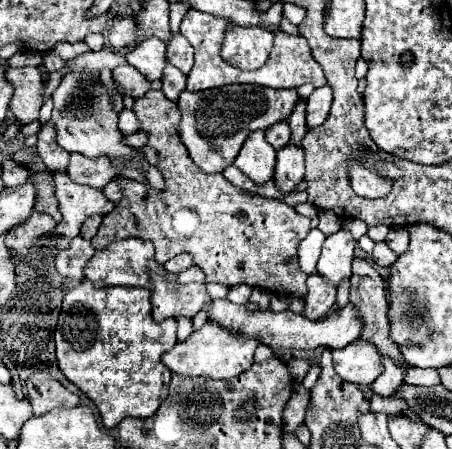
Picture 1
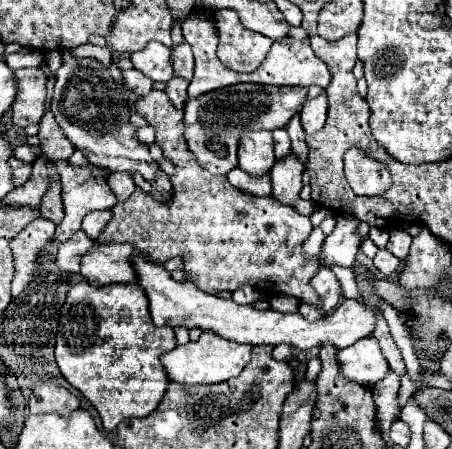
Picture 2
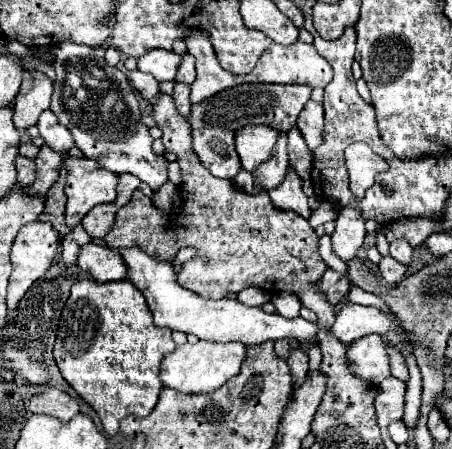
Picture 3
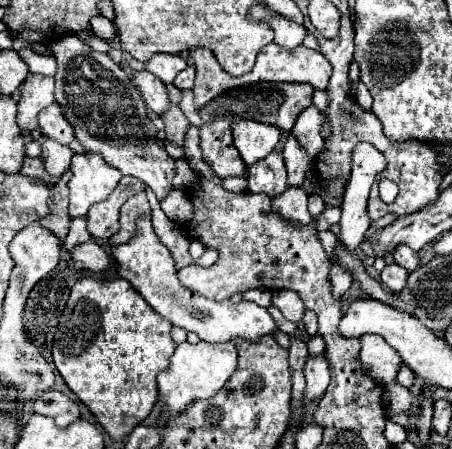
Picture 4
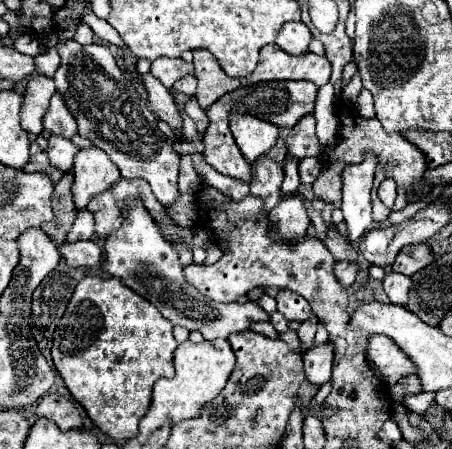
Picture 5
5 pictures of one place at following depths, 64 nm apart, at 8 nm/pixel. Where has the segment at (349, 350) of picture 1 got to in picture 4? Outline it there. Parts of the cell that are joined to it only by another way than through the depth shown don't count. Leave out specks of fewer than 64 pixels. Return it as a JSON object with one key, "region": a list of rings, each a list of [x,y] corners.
{"region":[[[368,334],[360,338],[358,362],[368,378],[378,384],[388,384],[388,380],[396,378],[396,366],[400,366],[402,360],[382,336]]]}

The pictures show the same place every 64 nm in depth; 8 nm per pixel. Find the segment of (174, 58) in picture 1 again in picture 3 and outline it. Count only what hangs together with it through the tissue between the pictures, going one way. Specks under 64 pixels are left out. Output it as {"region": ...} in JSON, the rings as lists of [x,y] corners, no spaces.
{"region":[[[184,52],[180,54],[182,56],[182,62],[178,66],[178,74],[176,74],[176,82],[186,82],[186,84],[192,84],[194,82],[194,76],[196,76],[196,70],[194,70],[194,56],[190,52]]]}

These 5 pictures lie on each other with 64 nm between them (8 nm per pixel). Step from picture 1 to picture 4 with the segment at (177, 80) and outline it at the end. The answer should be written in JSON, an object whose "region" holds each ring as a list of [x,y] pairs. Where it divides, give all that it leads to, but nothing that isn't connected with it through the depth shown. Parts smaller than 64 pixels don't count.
{"region":[[[182,90],[182,98],[180,98],[180,110],[184,112],[184,116],[190,120],[190,124],[194,126],[200,126],[200,116],[198,116],[198,110],[196,106],[192,104],[192,90]]]}

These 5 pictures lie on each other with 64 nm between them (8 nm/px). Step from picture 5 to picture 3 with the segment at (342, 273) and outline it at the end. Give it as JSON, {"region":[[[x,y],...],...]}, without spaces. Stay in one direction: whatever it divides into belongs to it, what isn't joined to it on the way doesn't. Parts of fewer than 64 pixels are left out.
{"region":[[[330,268],[322,274],[318,286],[320,286],[320,290],[326,294],[330,306],[338,306],[340,300],[342,300],[342,298],[346,296],[346,292],[348,292],[348,280],[342,278],[342,276],[338,276],[338,274],[336,274],[334,270],[330,270]]]}

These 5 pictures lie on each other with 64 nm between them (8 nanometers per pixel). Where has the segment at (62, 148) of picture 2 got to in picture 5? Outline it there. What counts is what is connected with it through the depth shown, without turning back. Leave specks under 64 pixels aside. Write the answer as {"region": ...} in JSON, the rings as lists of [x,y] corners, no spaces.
{"region":[[[54,94],[50,100],[50,108],[44,114],[44,130],[52,136],[64,136],[72,138],[76,134],[76,120],[72,120],[72,114],[68,112],[64,100],[60,100],[60,94]]]}

